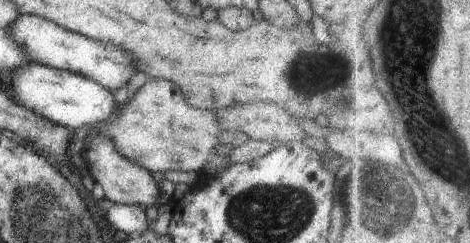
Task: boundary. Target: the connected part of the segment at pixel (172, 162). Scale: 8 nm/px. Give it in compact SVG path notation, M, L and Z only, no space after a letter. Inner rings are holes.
M149 78L148 81L140 87L140 89L129 98L126 104L126 109L120 109L119 105L122 105L123 98L128 98L128 93L125 90L112 90L112 95L117 94L119 99L116 101L116 111L112 117L108 117L108 121L96 125L99 133L98 135L104 135L108 137L114 145L116 145L116 151L120 151L120 155L124 155L128 161L140 165L144 169L150 171L155 176L161 177L164 171L195 171L202 176L204 173L204 167L208 163L208 159L214 155L216 147L220 145L220 139L218 135L224 129L218 127L218 117L214 110L205 110L197 107L192 107L184 95L180 93L180 87L174 85L172 81L168 80L156 80L155 78Z

